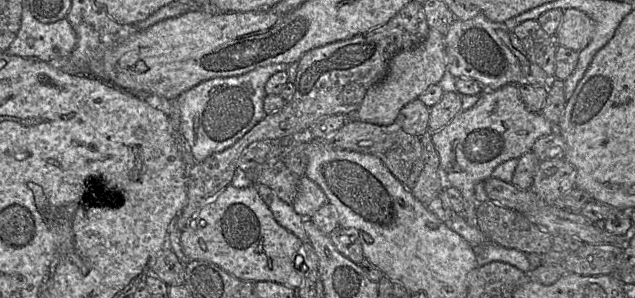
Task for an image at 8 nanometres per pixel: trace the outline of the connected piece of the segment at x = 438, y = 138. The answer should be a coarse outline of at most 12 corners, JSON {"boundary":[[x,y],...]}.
{"boundary":[[517,85],[484,90],[431,135],[461,215],[477,227],[475,186],[555,125]]}

